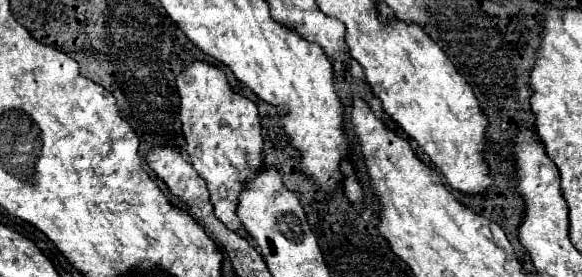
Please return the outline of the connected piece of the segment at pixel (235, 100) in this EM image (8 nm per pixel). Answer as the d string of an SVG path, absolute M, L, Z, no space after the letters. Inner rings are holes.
M191 61L191 65L177 75L177 89L181 97L179 119L191 165L207 183L215 215L223 219L229 229L241 233L243 227L235 215L239 193L245 181L255 175L255 169L263 165L263 137L257 105L249 97L235 93L225 71L207 61Z

